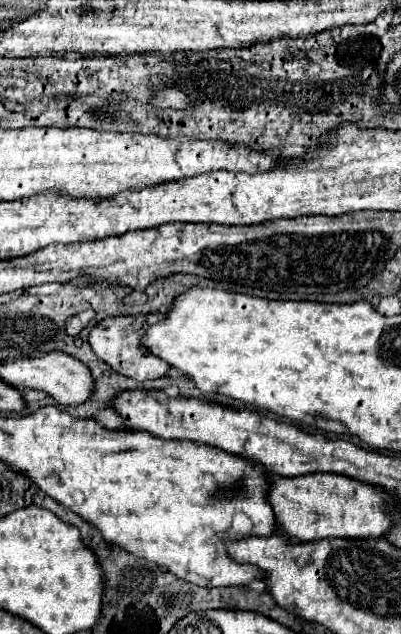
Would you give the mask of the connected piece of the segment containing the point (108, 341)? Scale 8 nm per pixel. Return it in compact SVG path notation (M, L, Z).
M151 313L145 317L143 323L125 323L125 317L119 317L119 319L103 319L99 321L99 325L95 325L89 333L89 343L91 343L91 349L95 351L95 355L105 361L107 365L111 365L117 373L125 375L125 377L131 377L135 379L137 383L143 383L143 381L151 381L151 379L159 379L159 377L165 377L169 373L169 363L165 363L161 357L153 355L143 343L143 335L147 333L147 329L153 325L153 323L159 323L161 319L165 319L165 313Z

